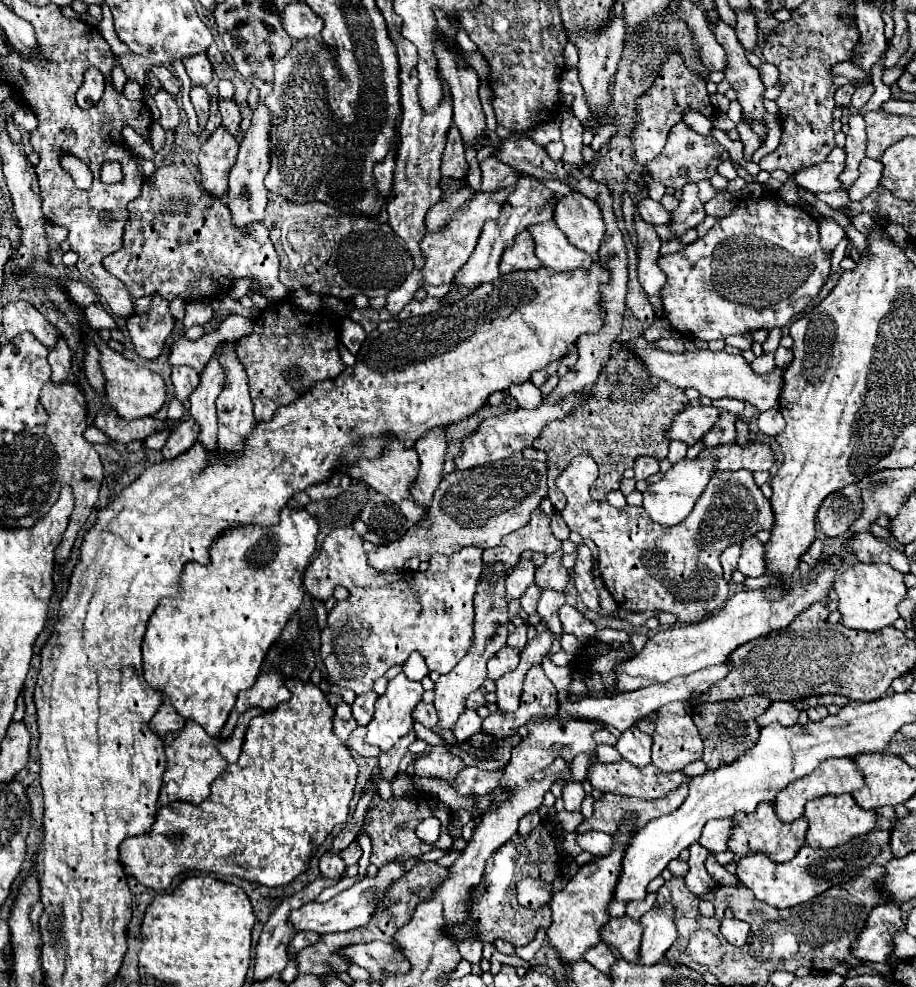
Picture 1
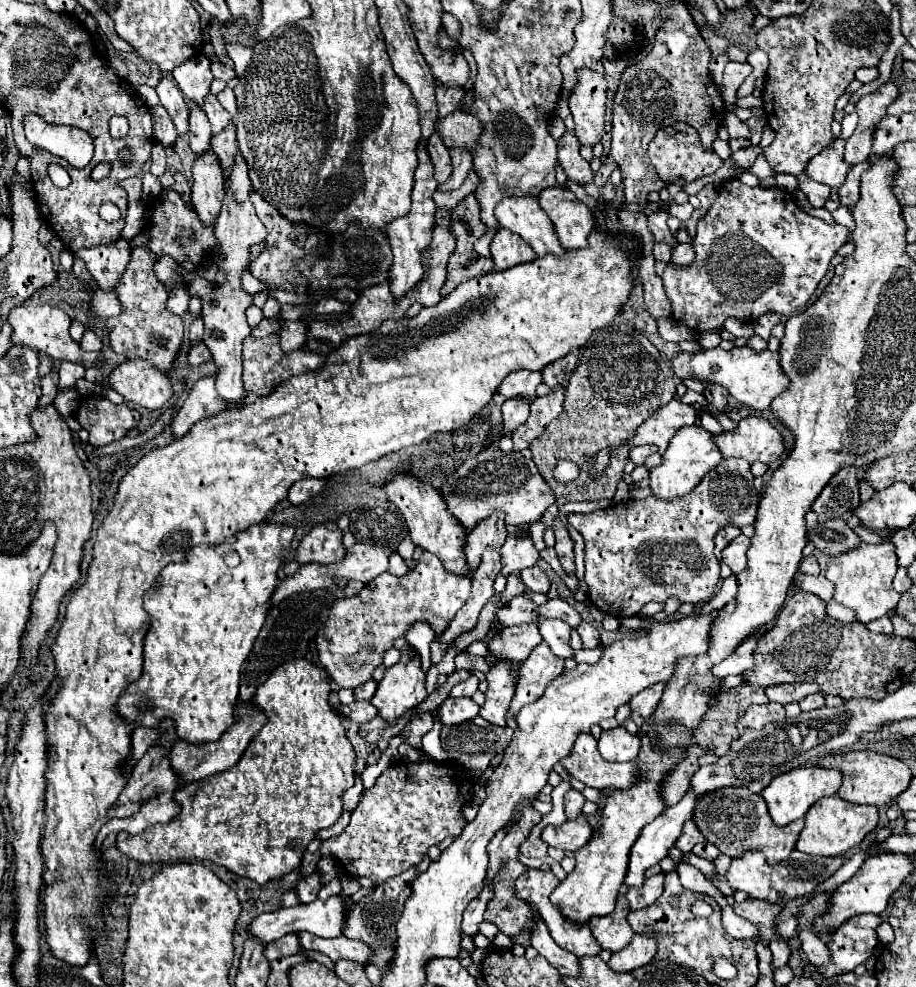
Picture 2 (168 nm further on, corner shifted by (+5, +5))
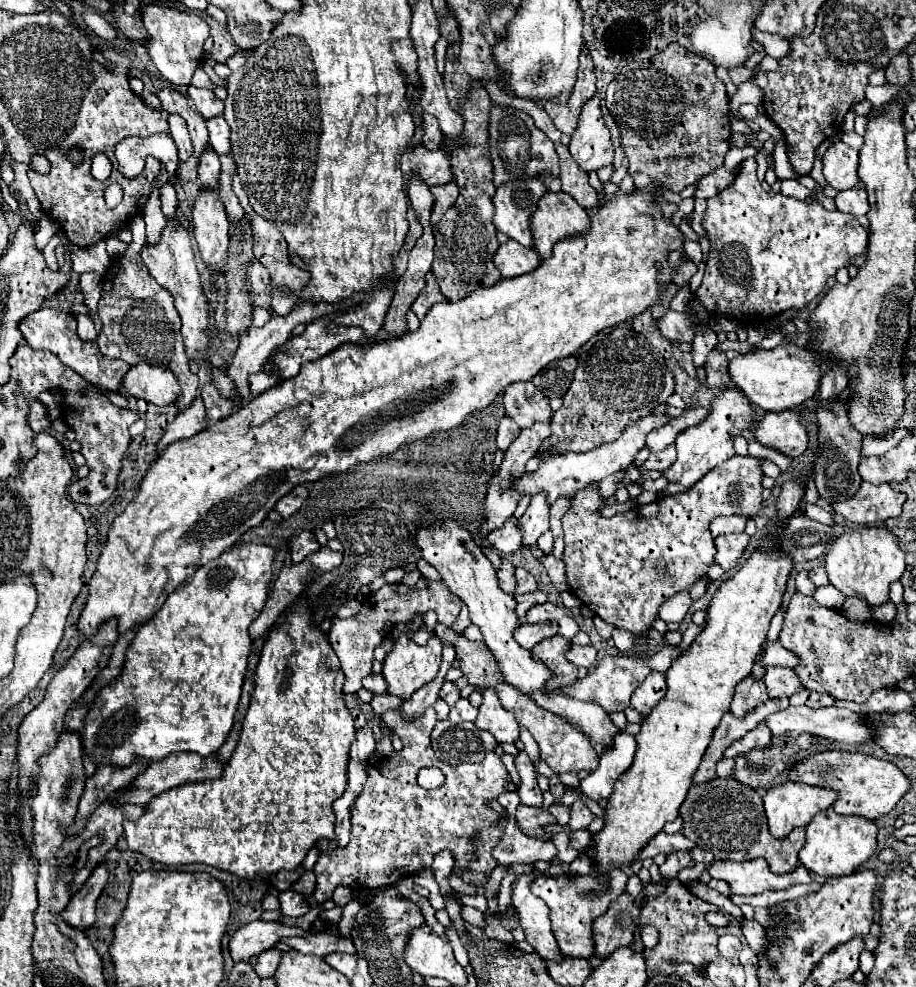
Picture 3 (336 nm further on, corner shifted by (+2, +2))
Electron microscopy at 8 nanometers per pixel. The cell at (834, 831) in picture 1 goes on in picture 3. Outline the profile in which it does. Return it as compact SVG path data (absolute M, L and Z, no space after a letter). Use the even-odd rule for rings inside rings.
M833 806L821 810L807 824L807 840L799 852L799 860L807 870L819 876L847 876L853 874L863 862L875 854L877 846L877 824L863 816L841 816Z

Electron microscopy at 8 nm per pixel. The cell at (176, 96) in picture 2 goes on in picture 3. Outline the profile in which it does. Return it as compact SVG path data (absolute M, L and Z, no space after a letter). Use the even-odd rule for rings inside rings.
M169 114L169 130L171 130L171 136L173 136L177 148L179 148L179 160L185 162L193 154L187 122L179 114Z

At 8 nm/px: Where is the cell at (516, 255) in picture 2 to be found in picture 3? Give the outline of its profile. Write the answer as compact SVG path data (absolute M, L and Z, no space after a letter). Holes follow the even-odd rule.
M507 240L505 244L497 248L493 262L497 270L503 274L503 278L513 278L513 276L521 276L525 272L535 270L541 258L533 248L525 248L519 242Z

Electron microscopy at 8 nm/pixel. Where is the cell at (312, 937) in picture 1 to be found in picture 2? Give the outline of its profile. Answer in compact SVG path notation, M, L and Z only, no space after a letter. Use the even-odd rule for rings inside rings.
M288 933L280 941L274 941L274 943L266 945L264 955L266 955L268 961L274 961L278 957L288 957L292 953L298 953L298 949L300 949L300 943L298 943L296 933Z

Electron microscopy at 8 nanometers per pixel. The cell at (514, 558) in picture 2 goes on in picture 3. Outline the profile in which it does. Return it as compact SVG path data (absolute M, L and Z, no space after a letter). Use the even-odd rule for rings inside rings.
M545 494L533 496L529 508L519 518L519 528L523 532L523 548L537 546L537 538L549 530L549 506L545 502Z

